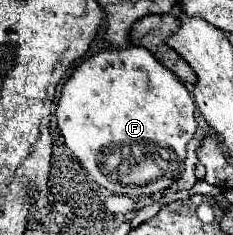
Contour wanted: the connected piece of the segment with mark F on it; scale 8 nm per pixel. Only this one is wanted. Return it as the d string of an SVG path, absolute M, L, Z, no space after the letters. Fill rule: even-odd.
M131 45L123 51L99 51L75 69L63 87L57 123L67 147L95 183L115 195L141 197L167 189L183 173L185 145L197 131L193 109L195 103L185 85L147 49ZM135 153L143 155L141 169L117 169L127 157L137 157Z

